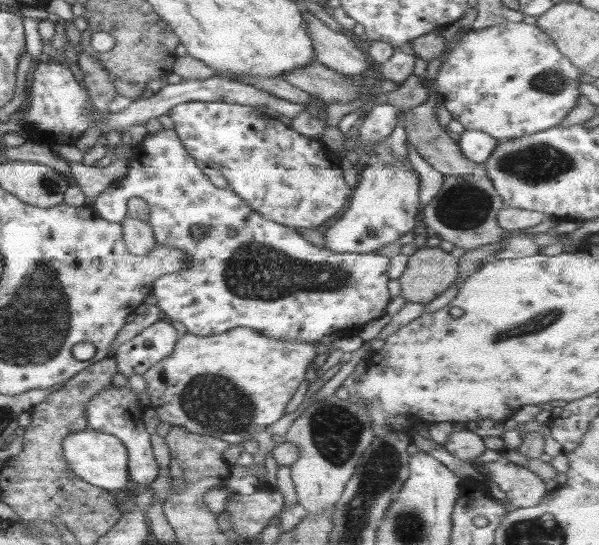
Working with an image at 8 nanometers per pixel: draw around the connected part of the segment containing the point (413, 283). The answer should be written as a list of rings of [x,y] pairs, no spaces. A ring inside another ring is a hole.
[[[440,247],[419,248],[409,256],[406,270],[400,276],[400,296],[415,303],[428,303],[444,292],[458,278],[458,259]]]

